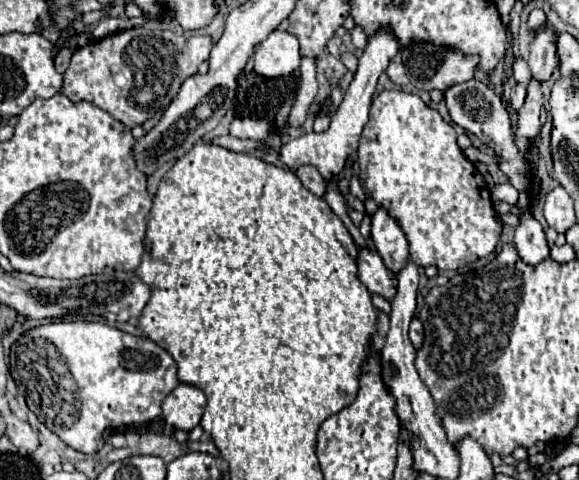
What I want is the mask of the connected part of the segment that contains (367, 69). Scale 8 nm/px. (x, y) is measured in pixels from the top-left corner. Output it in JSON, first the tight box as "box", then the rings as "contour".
{"box":[279,26,399,180],"contour":[[[379,26],[369,36],[369,42],[367,42],[367,46],[363,50],[363,56],[359,58],[359,68],[355,72],[355,78],[353,78],[351,86],[347,88],[345,98],[343,98],[339,110],[331,116],[329,130],[323,132],[323,134],[315,134],[313,132],[313,134],[303,134],[299,138],[293,138],[291,142],[281,146],[279,160],[289,170],[297,170],[301,164],[311,164],[311,166],[315,166],[319,170],[319,174],[325,180],[331,180],[333,176],[337,176],[343,170],[347,156],[357,152],[361,130],[363,130],[363,126],[369,120],[369,106],[371,106],[371,100],[373,100],[373,94],[375,94],[377,78],[385,72],[389,60],[393,60],[397,52],[399,52],[399,42],[393,36],[393,32],[387,26]]]}

